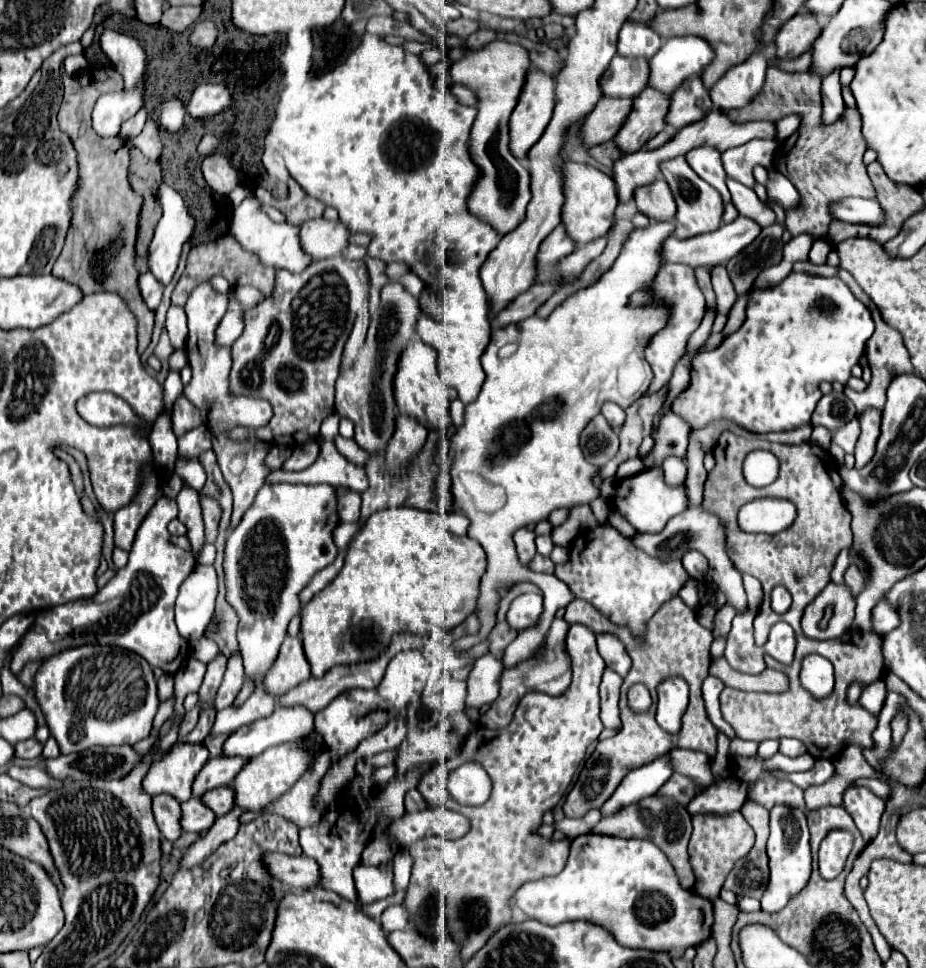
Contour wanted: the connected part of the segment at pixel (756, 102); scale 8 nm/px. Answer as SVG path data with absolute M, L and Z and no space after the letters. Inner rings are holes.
M768 66L766 82L762 92L748 104L746 108L736 108L728 112L728 118L732 122L750 122L750 120L780 120L790 114L798 114L802 118L802 124L798 128L798 134L792 134L786 142L780 144L780 152L776 158L776 168L780 174L790 178L796 186L796 190L802 196L802 206L786 210L786 230L792 236L798 236L802 232L814 232L816 236L824 238L828 232L828 224L832 220L830 216L830 204L848 196L858 198L874 198L874 186L870 182L870 176L866 174L866 166L862 162L862 156L866 152L866 140L860 132L862 120L858 110L846 108L842 116L834 124L822 122L822 76L818 72L784 72L778 66Z

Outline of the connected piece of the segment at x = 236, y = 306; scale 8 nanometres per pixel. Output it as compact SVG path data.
M234 290L228 292L228 312L224 314L222 322L220 322L220 328L216 332L216 342L222 344L222 346L230 346L234 344L242 330L244 330L244 308L242 304L236 300L234 296Z

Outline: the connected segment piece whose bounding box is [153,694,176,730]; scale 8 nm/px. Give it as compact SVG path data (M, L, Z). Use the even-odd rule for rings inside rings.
M172 694L172 698L160 702L160 710L158 710L158 716L154 717L153 727L154 730L158 730L164 722L168 722L172 716L174 716L174 704L176 704L176 698Z

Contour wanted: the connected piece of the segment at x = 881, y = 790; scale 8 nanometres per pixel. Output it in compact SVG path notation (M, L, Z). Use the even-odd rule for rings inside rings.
M858 779L855 782L855 786L866 786L870 788L877 796L884 800L889 797L891 792L890 787L887 784L877 779Z

